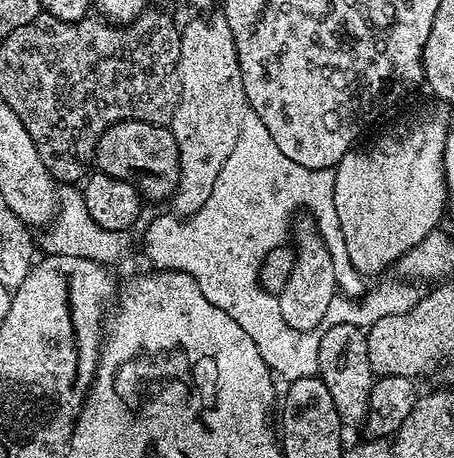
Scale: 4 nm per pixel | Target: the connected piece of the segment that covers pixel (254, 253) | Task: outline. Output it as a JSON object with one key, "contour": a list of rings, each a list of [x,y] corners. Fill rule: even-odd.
{"contour":[[[249,110],[242,118],[242,130],[238,133],[238,142],[234,142],[234,150],[230,158],[226,158],[226,163],[223,164],[222,171],[218,173],[218,179],[214,182],[214,190],[210,198],[206,198],[202,210],[198,210],[187,218],[181,218],[175,214],[156,216],[149,222],[148,229],[144,232],[144,252],[148,255],[149,262],[152,263],[151,267],[165,272],[190,274],[190,278],[198,282],[198,290],[206,294],[209,302],[218,306],[218,310],[230,314],[230,318],[234,318],[234,322],[238,322],[238,326],[242,326],[242,330],[250,334],[266,366],[271,368],[281,381],[284,379],[284,382],[291,382],[298,378],[310,378],[319,373],[318,346],[321,345],[322,335],[326,334],[326,330],[332,330],[340,325],[358,326],[367,330],[370,325],[375,324],[381,318],[388,318],[391,314],[404,314],[412,310],[422,297],[421,290],[415,287],[417,285],[413,281],[384,276],[376,282],[378,284],[372,292],[366,293],[359,301],[352,300],[344,294],[336,295],[330,300],[325,317],[314,331],[299,332],[286,326],[280,313],[279,296],[272,296],[260,284],[262,258],[266,258],[270,250],[281,247],[287,241],[284,240],[287,236],[289,239],[290,229],[293,227],[292,215],[299,208],[312,212],[311,219],[321,236],[340,237],[342,226],[338,222],[338,209],[334,207],[335,177],[333,169],[310,170],[306,166],[298,166],[298,162],[290,162],[290,158],[286,158],[286,154],[282,154],[282,150],[274,146],[274,138],[270,138],[270,130],[266,130],[266,122],[262,122],[262,118],[258,118],[256,112]]]}

